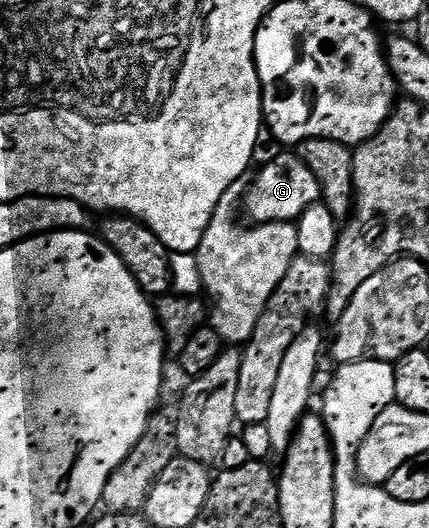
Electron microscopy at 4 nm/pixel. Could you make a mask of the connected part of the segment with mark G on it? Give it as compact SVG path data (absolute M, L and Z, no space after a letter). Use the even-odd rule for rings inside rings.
M281 151L274 161L269 161L257 173L253 185L248 186L247 192L243 198L243 209L247 214L248 220L258 225L266 225L267 223L275 223L276 221L296 222L303 215L303 211L307 211L313 205L320 205L323 201L323 190L319 179L315 179L315 171L311 171L311 167L307 167L307 163L303 163L303 159L293 151Z

